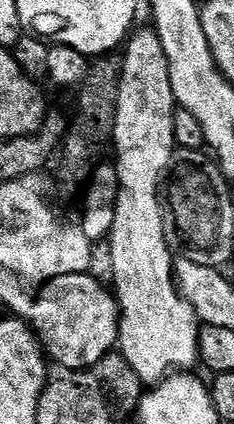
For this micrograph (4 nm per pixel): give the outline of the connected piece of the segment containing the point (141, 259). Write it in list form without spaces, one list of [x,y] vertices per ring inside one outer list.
[[[157,30],[138,31],[129,36],[122,55],[122,80],[120,97],[113,115],[112,151],[118,154],[116,168],[119,175],[119,197],[116,201],[115,223],[108,236],[112,249],[115,279],[112,290],[118,300],[120,318],[118,321],[117,350],[132,365],[136,377],[144,385],[157,385],[175,373],[186,373],[200,363],[198,315],[183,299],[178,290],[174,273],[174,259],[166,238],[164,199],[160,192],[172,166],[176,144],[173,135],[173,121],[176,104],[172,93],[170,66]]]

